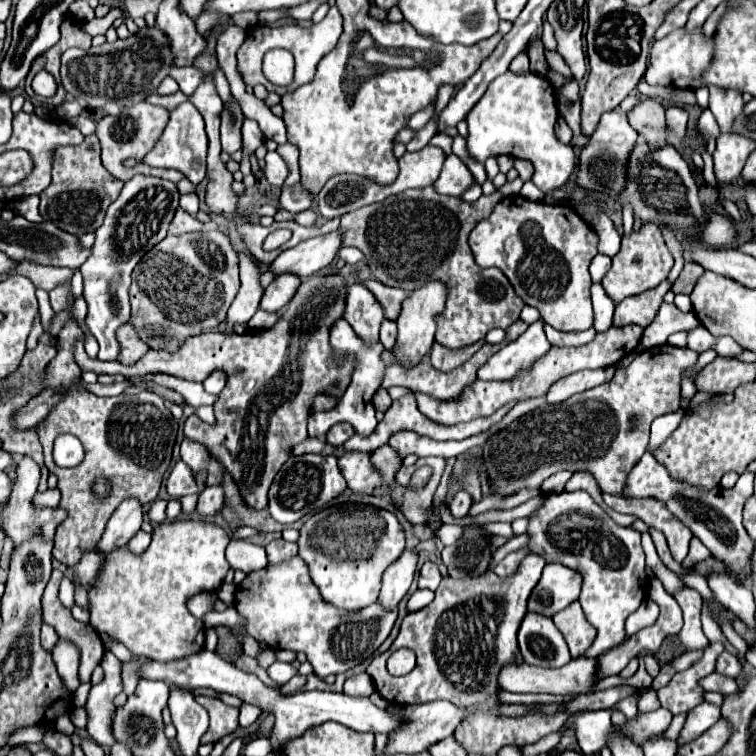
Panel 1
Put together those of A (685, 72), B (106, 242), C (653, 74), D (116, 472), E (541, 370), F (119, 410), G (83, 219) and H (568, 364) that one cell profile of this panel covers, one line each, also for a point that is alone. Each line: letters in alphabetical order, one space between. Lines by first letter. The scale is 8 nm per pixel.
A C
B
D F
E H
G

